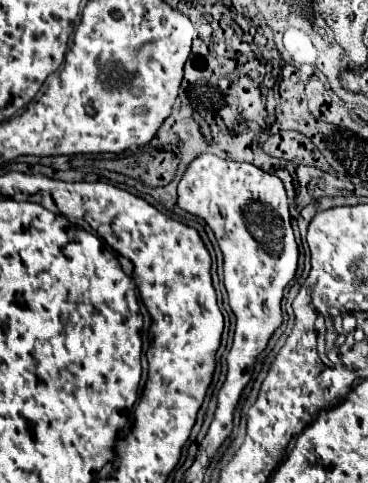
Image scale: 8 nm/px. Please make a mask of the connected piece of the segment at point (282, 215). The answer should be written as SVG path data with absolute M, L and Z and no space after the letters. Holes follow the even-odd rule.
M215 154L197 156L185 170L179 182L177 204L195 216L201 216L215 232L221 252L223 252L223 276L229 296L229 306L237 318L235 338L231 352L227 356L227 378L217 396L217 410L211 428L205 436L205 452L209 456L225 442L233 428L233 412L241 398L243 388L251 380L257 356L265 350L269 338L279 328L281 298L285 286L297 274L299 246L293 236L287 194L283 182L263 172L253 164L241 164L235 160L223 160ZM249 204L253 210L249 212ZM249 214L253 214L253 224L249 224Z

